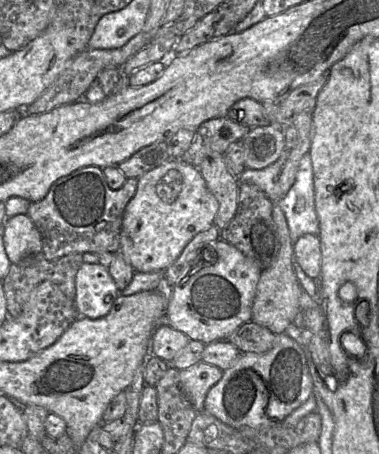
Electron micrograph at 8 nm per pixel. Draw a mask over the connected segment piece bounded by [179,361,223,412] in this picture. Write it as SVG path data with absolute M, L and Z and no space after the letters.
M200 361L179 372L179 385L194 409L204 409L208 391L222 378L223 371L214 365Z

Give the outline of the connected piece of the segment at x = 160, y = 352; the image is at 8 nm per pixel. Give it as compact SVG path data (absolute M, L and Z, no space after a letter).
M161 323L151 338L150 354L170 363L190 339L167 323Z

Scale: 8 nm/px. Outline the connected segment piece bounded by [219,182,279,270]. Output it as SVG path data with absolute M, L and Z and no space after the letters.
M240 182L238 205L234 217L220 230L219 238L231 244L265 270L275 261L279 251L279 238L272 217L273 205L269 197L256 185Z

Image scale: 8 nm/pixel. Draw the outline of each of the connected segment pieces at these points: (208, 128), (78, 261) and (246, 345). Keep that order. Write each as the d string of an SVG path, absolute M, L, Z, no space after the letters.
M228 117L207 120L195 131L194 140L181 159L199 169L202 160L207 155L213 152L224 154L230 144L241 140L250 129L250 127L238 124Z
M41 253L30 255L18 263L11 264L8 274L3 279L8 318L16 318L20 315L31 291L43 281L51 281L57 284L60 290L73 300L75 296L75 277L82 264L83 253L71 253L53 260L46 259Z
M251 320L234 331L227 341L236 346L241 353L263 354L274 347L275 339L276 334Z

